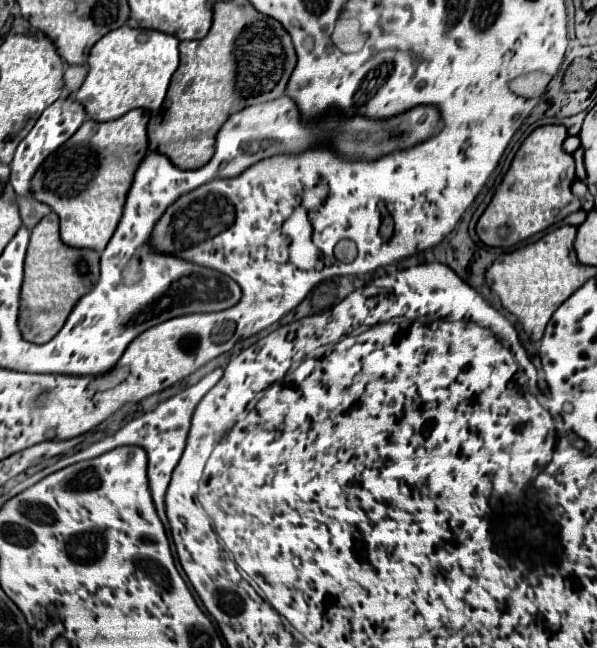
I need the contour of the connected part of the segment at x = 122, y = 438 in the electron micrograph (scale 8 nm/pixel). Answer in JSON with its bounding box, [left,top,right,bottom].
[55,369,223,521]

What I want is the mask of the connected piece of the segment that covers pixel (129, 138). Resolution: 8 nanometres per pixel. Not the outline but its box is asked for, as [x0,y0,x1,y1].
[31,109,149,253]

